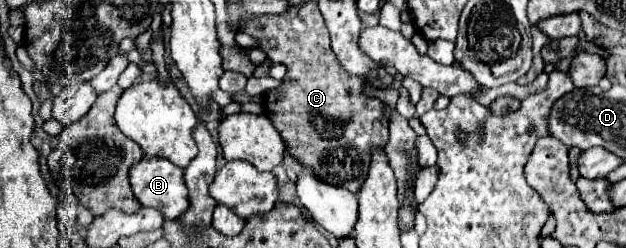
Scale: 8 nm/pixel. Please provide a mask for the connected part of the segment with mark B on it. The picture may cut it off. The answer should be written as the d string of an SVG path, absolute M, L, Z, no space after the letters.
M144 158L130 170L130 184L136 200L146 208L156 208L164 220L176 220L188 210L188 188L182 170L164 158Z

